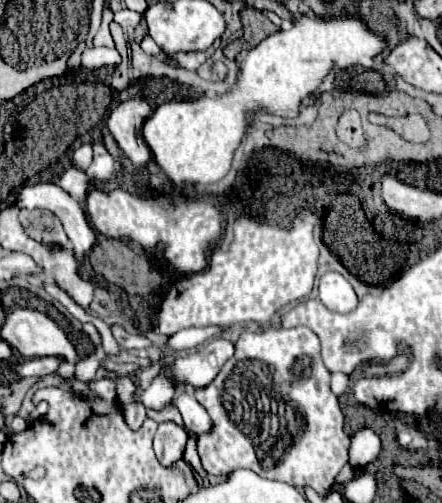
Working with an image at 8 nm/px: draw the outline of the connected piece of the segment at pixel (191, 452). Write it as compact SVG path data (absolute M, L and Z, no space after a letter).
M187 430L189 432L189 440L187 440L187 448L185 448L185 454L183 454L183 460L187 460L191 466L193 466L193 470L201 476L201 480L203 480L203 486L209 486L209 478L207 478L207 472L205 472L205 468L201 466L201 462L199 462L199 454L197 454L197 438L195 436L191 436L191 430Z

